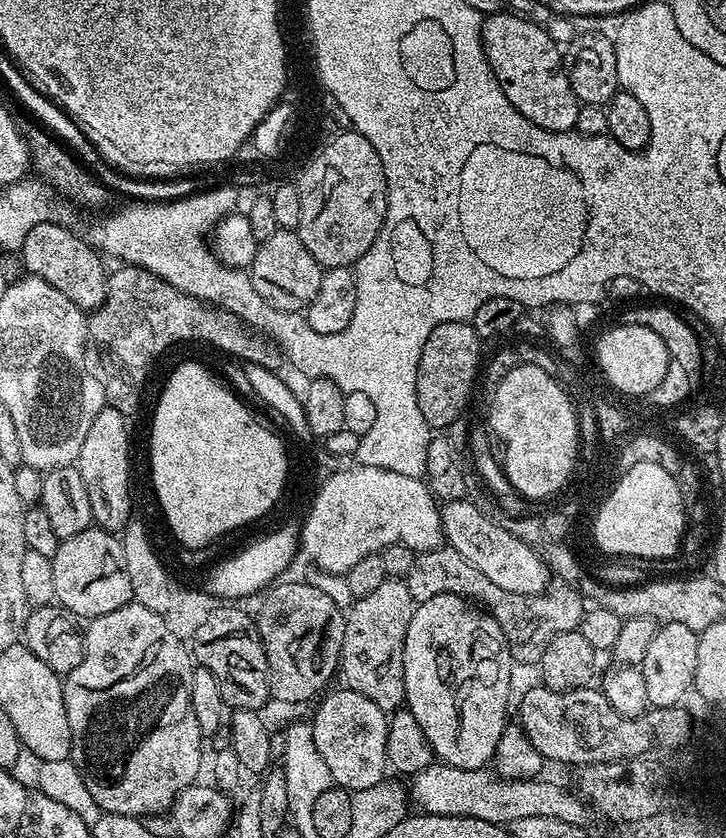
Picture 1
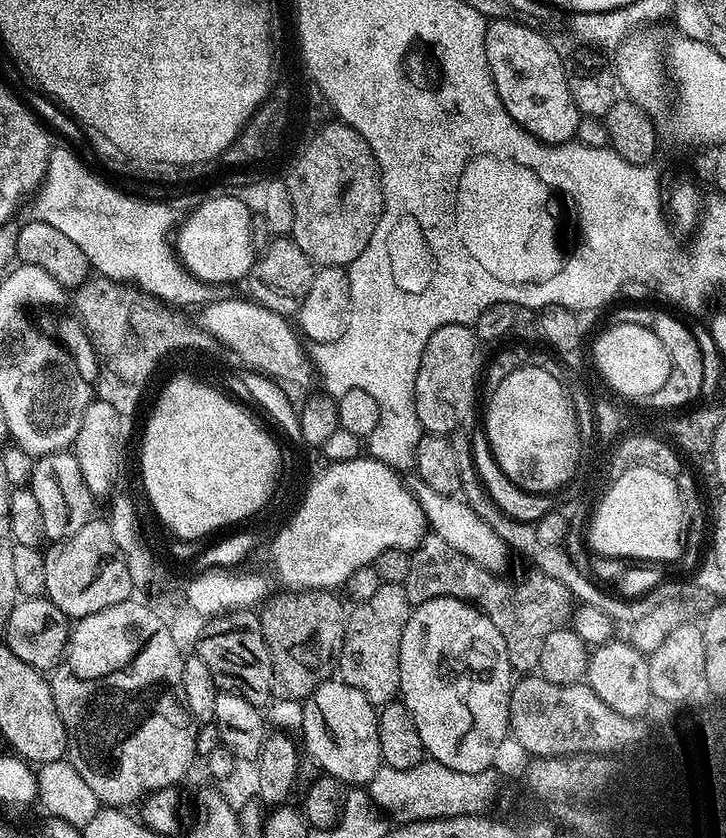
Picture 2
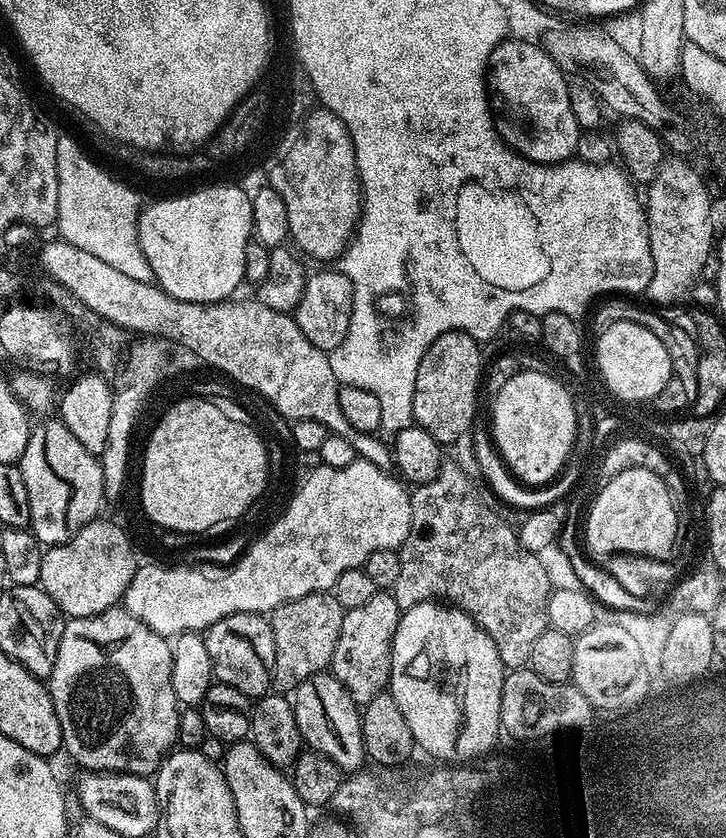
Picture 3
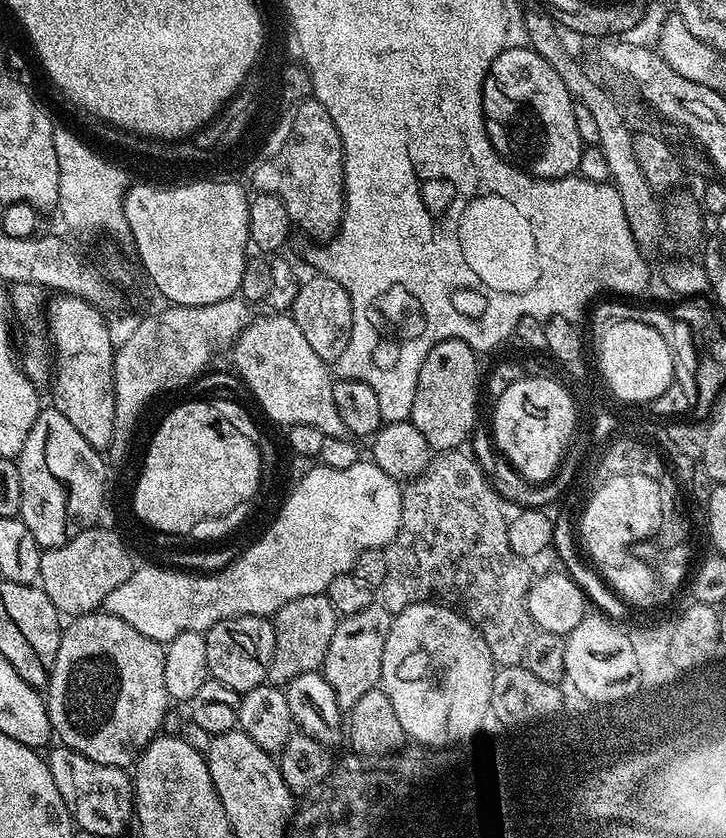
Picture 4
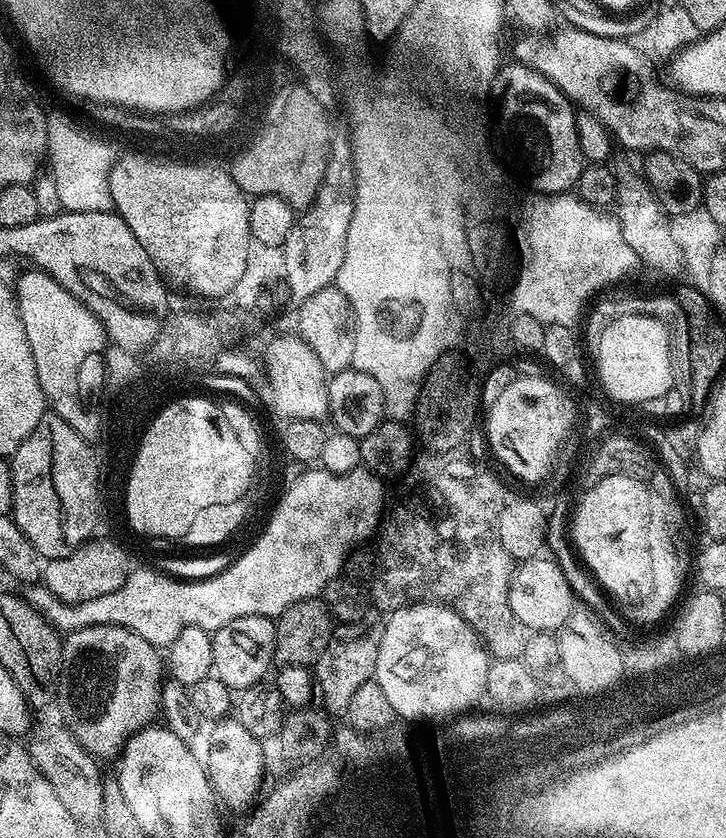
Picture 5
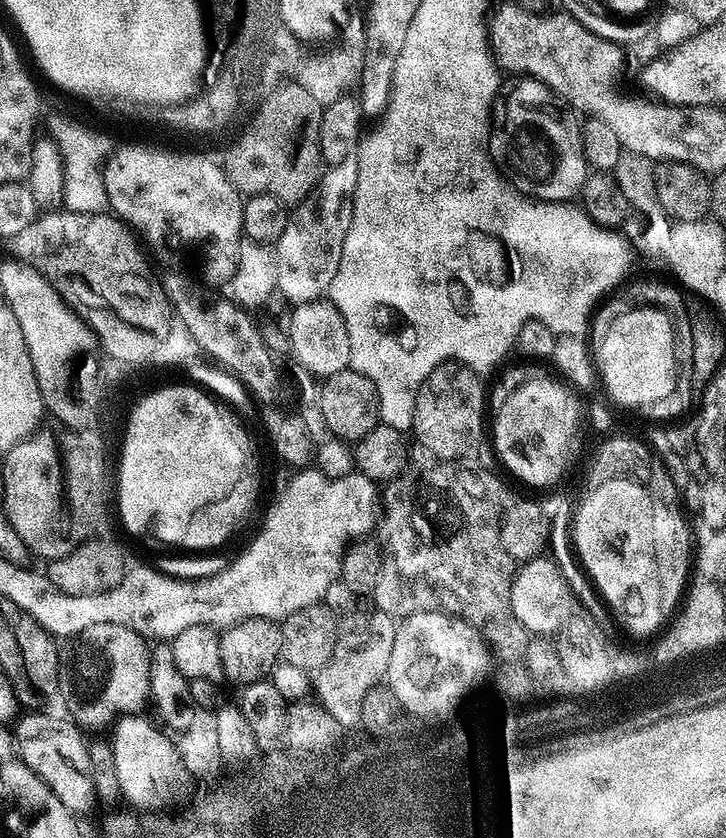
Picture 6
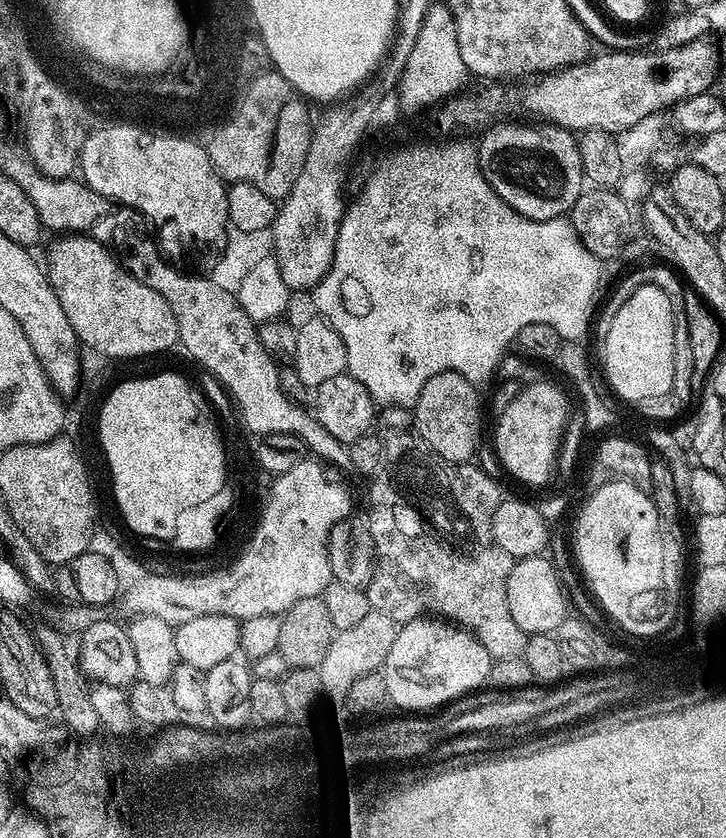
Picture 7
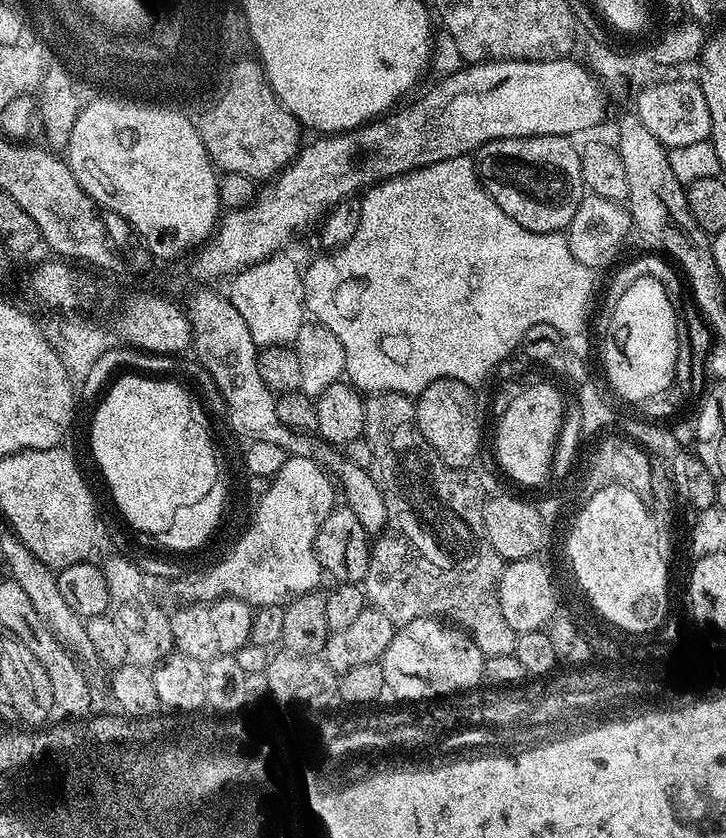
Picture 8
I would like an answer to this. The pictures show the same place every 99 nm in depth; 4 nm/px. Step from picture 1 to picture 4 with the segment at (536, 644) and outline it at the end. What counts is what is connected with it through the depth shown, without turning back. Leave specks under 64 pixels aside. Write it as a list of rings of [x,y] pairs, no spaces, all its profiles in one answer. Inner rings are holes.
[[[467,451],[442,452],[429,459],[423,476],[407,481],[400,501],[402,518],[398,534],[386,549],[388,566],[382,589],[383,611],[395,614],[406,610],[406,606],[425,602],[455,606],[464,619],[480,631],[490,654],[496,653],[496,657],[509,666],[512,661],[519,660],[524,646],[538,631],[528,609],[528,592],[532,589],[534,572],[528,569],[531,568],[529,561],[510,550],[508,520],[500,509],[502,497],[493,488],[488,475]]]

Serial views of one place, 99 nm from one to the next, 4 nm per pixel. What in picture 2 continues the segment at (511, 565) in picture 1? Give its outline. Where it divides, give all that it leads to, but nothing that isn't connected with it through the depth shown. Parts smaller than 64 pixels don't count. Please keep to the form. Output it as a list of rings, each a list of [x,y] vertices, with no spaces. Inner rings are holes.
[[[408,475],[403,477],[404,486],[412,493],[418,506],[422,506],[427,527],[475,564],[487,569],[488,572],[501,573],[508,562],[508,556],[510,557],[510,549],[507,542],[498,538],[498,534],[488,525],[487,519],[483,515],[479,516],[466,501],[459,500],[459,495],[447,496],[435,492],[432,487],[426,486],[426,482],[422,482],[420,476]]]

